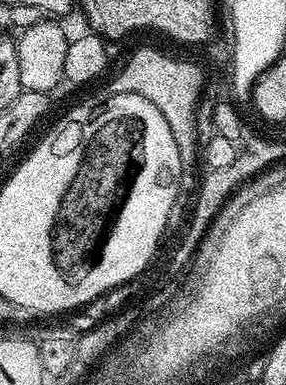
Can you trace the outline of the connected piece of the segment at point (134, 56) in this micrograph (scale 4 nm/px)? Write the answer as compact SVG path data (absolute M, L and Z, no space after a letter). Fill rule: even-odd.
M139 46L127 58L127 63L115 74L115 79L109 88L111 94L136 94L145 96L165 116L169 124L169 132L173 132L173 140L177 140L177 152L181 152L181 176L182 192L177 200L171 202L169 208L169 220L165 224L164 235L168 239L178 239L185 223L189 218L189 196L197 190L197 175L199 168L199 118L195 113L199 110L199 97L203 94L203 70L195 62L186 62L183 58L170 58L151 46Z

